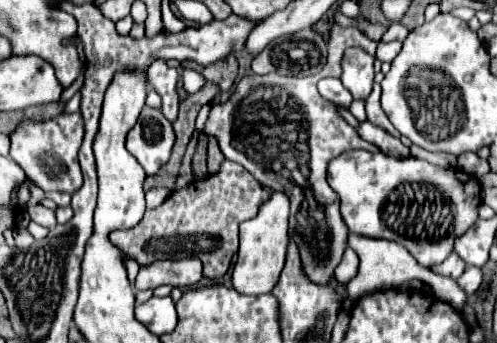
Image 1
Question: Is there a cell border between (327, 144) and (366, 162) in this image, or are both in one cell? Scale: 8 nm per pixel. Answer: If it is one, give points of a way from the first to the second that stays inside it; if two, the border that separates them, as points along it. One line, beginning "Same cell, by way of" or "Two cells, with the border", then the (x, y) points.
Two cells, with the border (349, 232), (348, 226), (344, 223), (339, 210), (338, 194), (330, 187), (327, 180), (328, 163), (341, 154), (353, 150), (380, 152)

